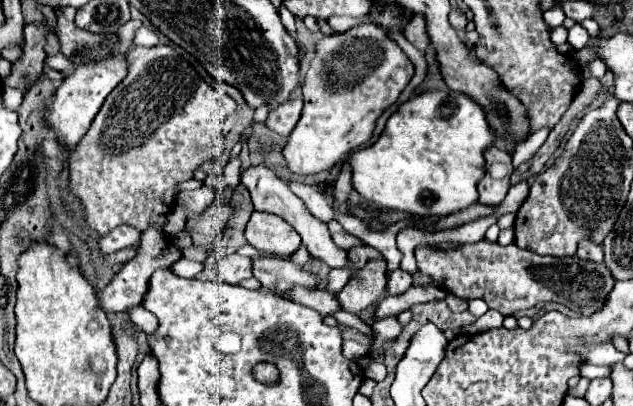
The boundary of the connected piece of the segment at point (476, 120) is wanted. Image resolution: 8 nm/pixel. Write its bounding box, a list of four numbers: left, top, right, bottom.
[350,90,494,216]

